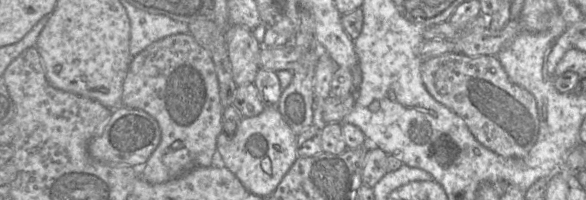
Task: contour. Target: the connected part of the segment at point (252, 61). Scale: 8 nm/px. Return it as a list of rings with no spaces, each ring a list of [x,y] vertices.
[[[230,26],[225,32],[225,39],[236,85],[254,83],[260,70],[262,45],[253,31],[243,26]]]

